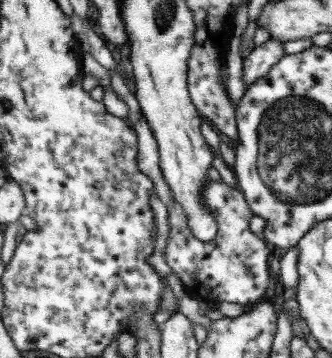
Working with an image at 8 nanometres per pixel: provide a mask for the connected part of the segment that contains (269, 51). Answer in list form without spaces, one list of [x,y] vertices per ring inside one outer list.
[[[273,38],[267,43],[256,46],[247,59],[243,61],[243,83],[247,86],[257,82],[271,71],[271,68],[282,60],[285,53],[285,42]]]

